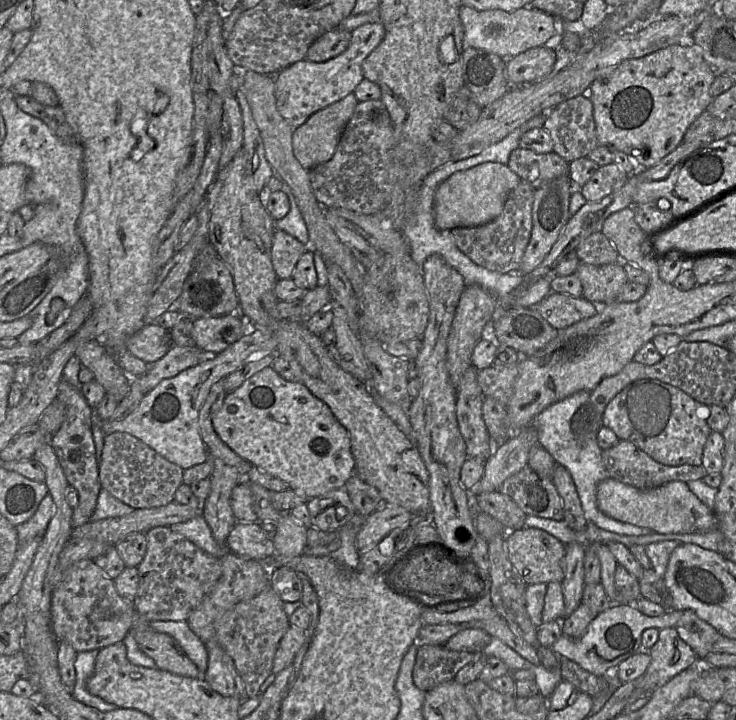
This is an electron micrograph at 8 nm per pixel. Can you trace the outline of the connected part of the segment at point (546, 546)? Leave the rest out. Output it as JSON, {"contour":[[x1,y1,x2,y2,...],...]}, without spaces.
{"contour":[[534,527,508,531,505,535,508,558,523,581,529,584,562,582,565,575,565,545,548,532]]}

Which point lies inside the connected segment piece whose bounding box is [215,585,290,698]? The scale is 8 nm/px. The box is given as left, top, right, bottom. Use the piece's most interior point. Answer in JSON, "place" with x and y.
{"place":[250,632]}

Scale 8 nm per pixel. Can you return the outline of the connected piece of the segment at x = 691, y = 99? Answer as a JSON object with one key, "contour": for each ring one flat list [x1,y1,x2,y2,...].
{"contour":[[693,40,622,61,606,77,595,80,587,93,593,103,599,144,633,156,639,169,655,166,683,142,688,127,708,108,713,100,709,89,714,78,715,70,703,59]]}

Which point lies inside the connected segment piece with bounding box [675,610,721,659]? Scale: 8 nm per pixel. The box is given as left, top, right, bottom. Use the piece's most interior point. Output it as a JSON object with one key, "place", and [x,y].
{"place":[699,635]}

